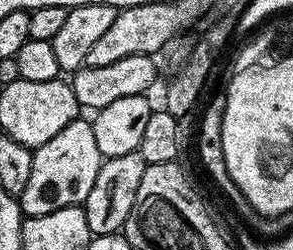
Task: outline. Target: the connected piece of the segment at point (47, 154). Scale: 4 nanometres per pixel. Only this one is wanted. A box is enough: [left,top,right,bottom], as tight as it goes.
[20,117,104,216]

